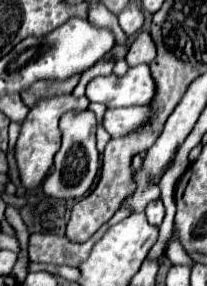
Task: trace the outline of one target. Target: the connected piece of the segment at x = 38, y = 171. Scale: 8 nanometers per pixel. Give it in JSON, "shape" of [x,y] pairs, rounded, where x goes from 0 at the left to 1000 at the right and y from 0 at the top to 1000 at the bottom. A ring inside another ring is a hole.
{"shape":[[[290,329],[290,336],[242,336],[242,343],[203,343],[174,357],[164,378],[145,378],[135,406],[106,427],[97,448],[97,476],[77,497],[77,566],[87,566],[87,594],[97,594],[97,622],[116,657],[155,664],[174,650],[203,643],[203,629],[222,622],[242,580],[261,573],[261,545],[290,524],[290,490],[300,490],[300,462],[280,448],[280,427],[300,413],[300,399],[357,385],[357,392],[396,392],[425,378],[425,350],[415,343],[367,343],[348,329]]]}

